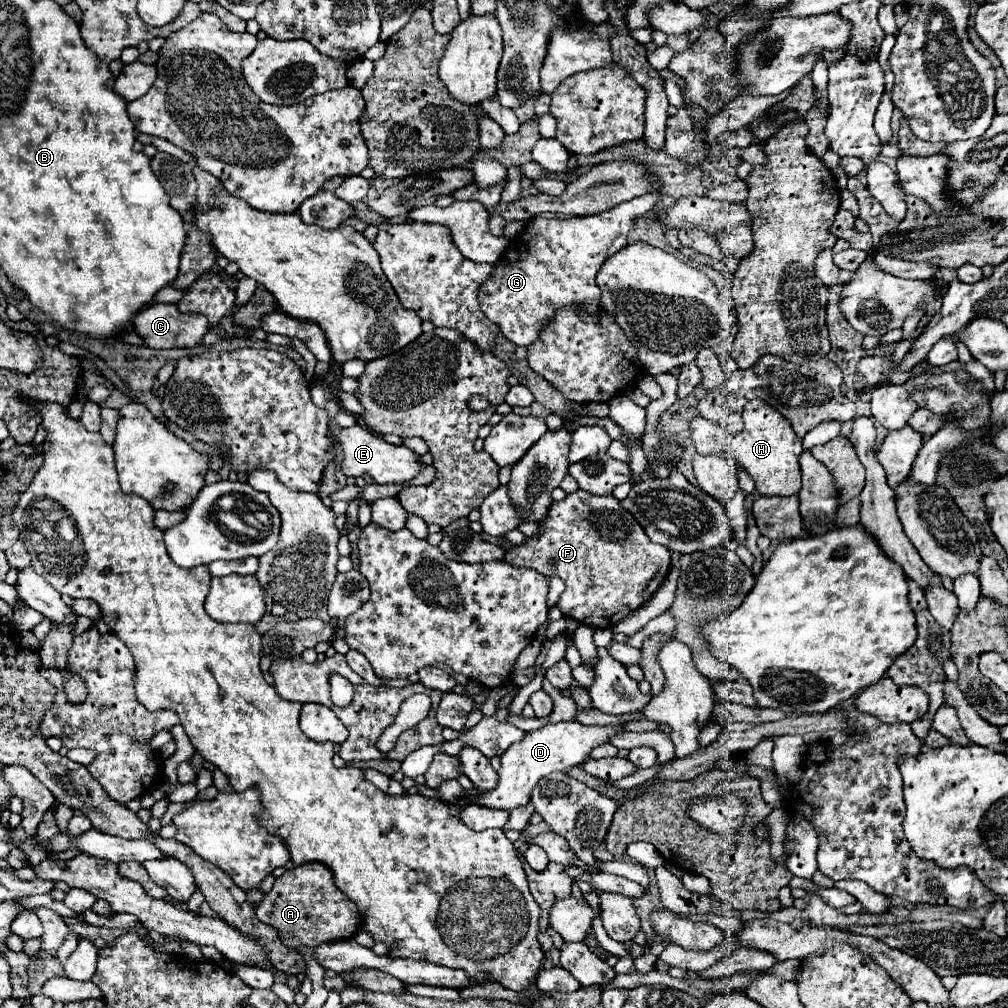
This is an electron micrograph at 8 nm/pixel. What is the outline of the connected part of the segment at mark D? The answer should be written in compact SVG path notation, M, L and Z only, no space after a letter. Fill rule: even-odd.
M561 721L561 723L547 723L541 729L525 733L521 741L511 745L503 755L501 755L501 769L499 769L499 785L491 793L479 793L471 795L469 799L461 799L461 803L479 803L485 807L493 809L505 809L513 811L519 805L525 805L531 797L531 789L535 783L553 773L553 771L567 771L573 765L583 763L589 757L589 751L597 745L603 745L613 737L615 733L621 733L619 725L605 725L605 727L587 727L577 721Z

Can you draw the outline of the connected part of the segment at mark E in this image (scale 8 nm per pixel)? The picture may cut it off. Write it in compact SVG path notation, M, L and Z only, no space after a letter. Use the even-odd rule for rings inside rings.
M355 425L349 429L341 429L337 435L337 443L343 451L343 463L341 463L341 471L345 477L363 477L369 475L375 483L385 485L385 483L405 483L411 481L415 475L421 473L423 465L417 461L417 455L407 449L405 445L397 447L387 443L383 437L371 433L369 429Z

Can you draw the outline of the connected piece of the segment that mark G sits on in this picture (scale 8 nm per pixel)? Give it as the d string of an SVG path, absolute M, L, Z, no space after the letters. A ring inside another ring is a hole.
M651 191L651 193L645 193L643 197L635 197L631 201L625 201L621 205L609 209L609 211L589 215L589 217L563 217L563 219L559 219L559 217L553 217L553 219L531 217L527 221L525 229L509 241L501 259L495 263L495 271L481 285L479 303L481 303L483 313L495 325L499 325L505 339L509 339L515 345L527 347L539 337L539 329L543 327L543 323L547 319L551 319L551 315L557 311L557 307L587 303L591 309L599 309L601 291L595 283L597 271L601 269L601 265L605 263L607 257L615 255L619 249L623 249L627 245L627 233L631 231L633 221L639 215L653 211L657 201L659 201L659 193Z

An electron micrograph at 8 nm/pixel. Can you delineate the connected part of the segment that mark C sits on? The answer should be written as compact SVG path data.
M153 303L133 317L133 329L151 349L171 349L171 347L195 347L207 333L207 323L203 319L187 319L179 315L175 305Z

